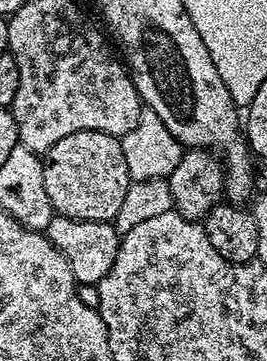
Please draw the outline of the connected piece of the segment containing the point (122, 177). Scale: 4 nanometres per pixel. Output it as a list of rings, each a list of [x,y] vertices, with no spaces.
[[[76,131],[71,133],[71,137],[63,137],[63,141],[55,141],[55,145],[50,147],[43,159],[45,172],[43,173],[43,183],[45,192],[49,198],[49,205],[58,215],[65,215],[68,219],[82,219],[83,221],[99,221],[107,223],[116,220],[120,207],[123,205],[123,197],[127,197],[127,189],[131,182],[129,170],[127,169],[127,157],[121,148],[121,139],[116,135],[108,135],[102,131]]]

